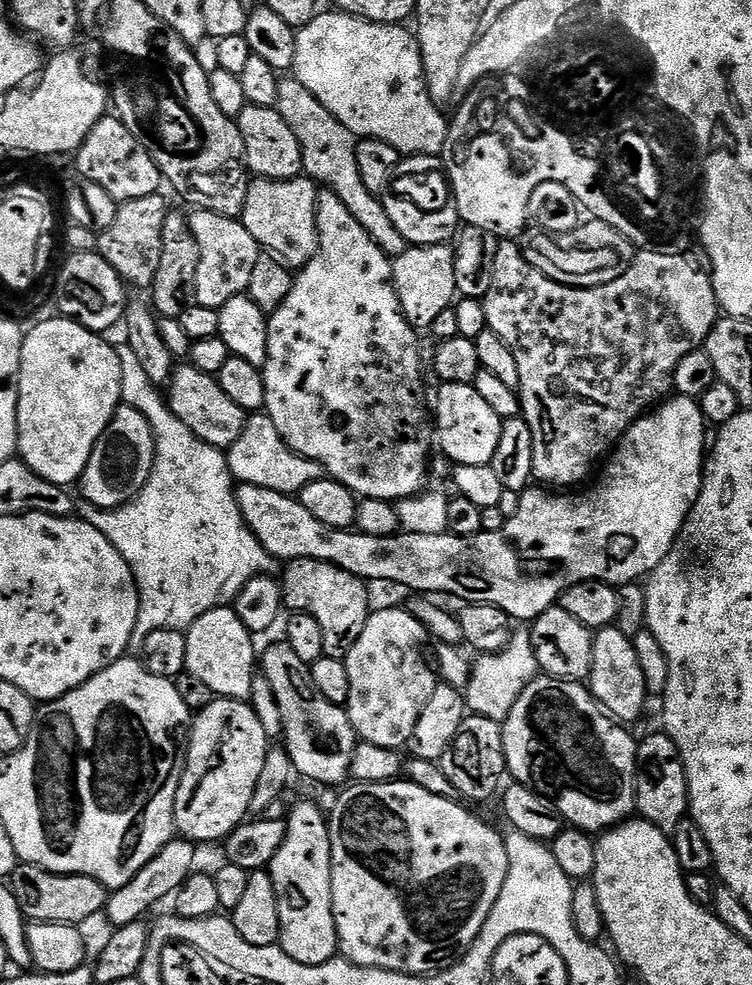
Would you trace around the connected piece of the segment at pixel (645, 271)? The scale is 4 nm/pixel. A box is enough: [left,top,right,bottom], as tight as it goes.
[482,238,722,490]

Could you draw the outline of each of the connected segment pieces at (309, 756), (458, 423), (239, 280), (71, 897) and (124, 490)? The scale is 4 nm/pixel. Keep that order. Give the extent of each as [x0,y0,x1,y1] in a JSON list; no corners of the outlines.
[[262,642,358,785],[434,383,504,466],[191,210,261,310],[10,863,110,926],[78,406,156,508]]

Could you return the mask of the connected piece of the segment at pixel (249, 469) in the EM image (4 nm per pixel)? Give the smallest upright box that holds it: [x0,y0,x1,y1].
[226,412,327,495]

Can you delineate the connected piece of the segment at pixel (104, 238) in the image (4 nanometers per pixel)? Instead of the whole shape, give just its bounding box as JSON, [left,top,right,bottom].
[98,195,170,289]

